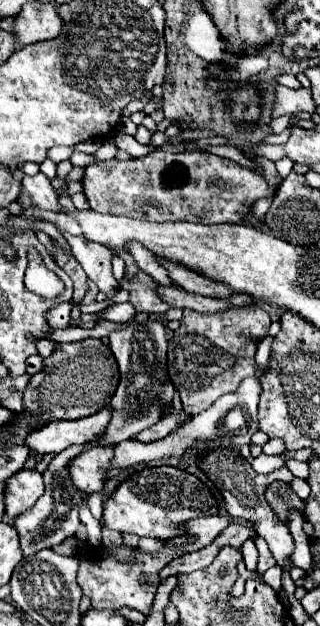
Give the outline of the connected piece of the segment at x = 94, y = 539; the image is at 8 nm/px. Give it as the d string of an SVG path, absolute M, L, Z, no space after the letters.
M80 493L80 495L82 495L82 499L84 499L84 511L80 511L80 519L82 519L82 523L84 523L86 529L88 529L88 543L94 545L94 547L100 547L100 545L102 545L102 541L100 541L100 521L90 515L90 509L88 509L88 505L86 505L86 497L88 497L88 495L84 495L84 493Z

